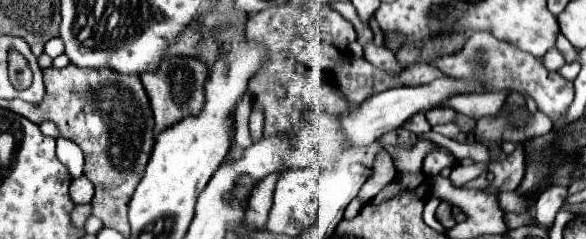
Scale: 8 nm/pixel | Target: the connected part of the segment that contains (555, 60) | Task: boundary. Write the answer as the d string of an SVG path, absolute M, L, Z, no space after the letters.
M551 49L541 61L543 61L543 65L545 65L549 71L557 71L559 67L565 65L565 59L563 59L563 55L559 53L559 49Z

